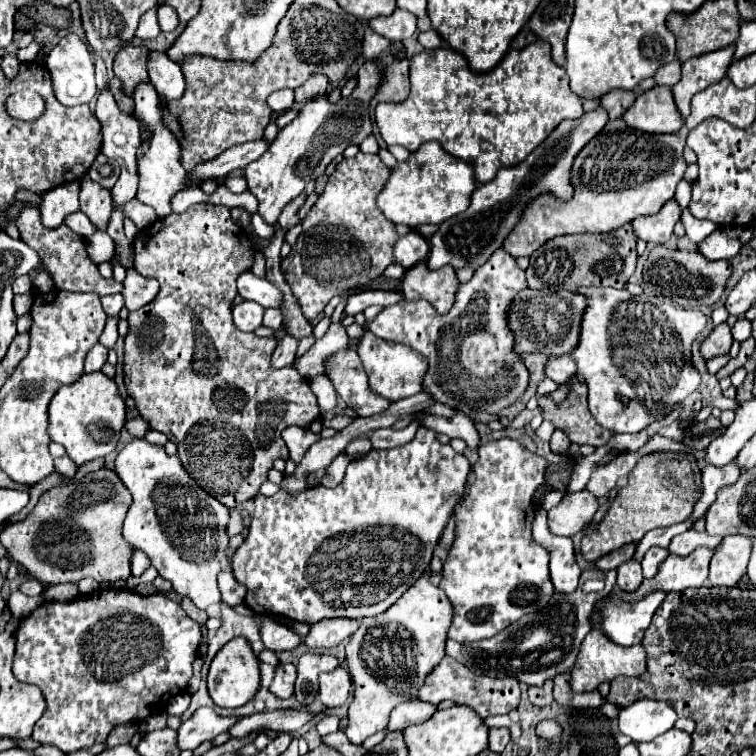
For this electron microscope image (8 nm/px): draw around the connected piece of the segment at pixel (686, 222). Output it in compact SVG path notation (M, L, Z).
M686 207L686 209L682 209L680 221L682 221L684 229L686 229L686 237L688 237L690 241L694 241L694 243L704 241L710 233L714 232L718 228L716 224L710 223L710 221L696 219L696 217L690 213L690 209L688 209L688 207Z

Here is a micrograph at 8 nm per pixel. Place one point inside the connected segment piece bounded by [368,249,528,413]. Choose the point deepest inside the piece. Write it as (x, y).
(472, 368)

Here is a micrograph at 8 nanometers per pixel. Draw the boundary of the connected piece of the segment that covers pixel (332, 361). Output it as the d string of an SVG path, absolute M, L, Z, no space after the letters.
M346 349L336 353L326 363L326 375L334 383L338 395L344 403L354 409L360 417L370 417L376 413L384 413L392 401L386 401L378 393L374 393L368 385L368 377L358 361L358 353L354 349Z

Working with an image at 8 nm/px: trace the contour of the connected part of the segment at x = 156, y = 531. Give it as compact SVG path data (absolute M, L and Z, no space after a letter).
M134 439L128 443L116 457L116 473L126 485L126 489L132 493L132 505L124 519L124 539L134 545L134 549L144 551L152 565L156 567L158 575L168 579L172 583L172 591L180 597L188 597L194 601L196 607L206 609L210 603L220 603L220 591L216 585L216 575L230 565L226 551L228 551L228 535L226 535L226 523L230 517L230 511L216 501L212 495L208 495L182 467L178 457L168 457L164 453L164 447L150 445L144 439Z

